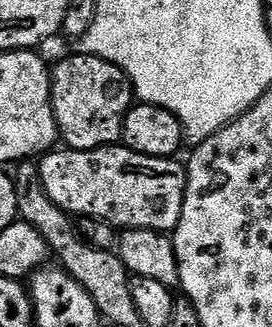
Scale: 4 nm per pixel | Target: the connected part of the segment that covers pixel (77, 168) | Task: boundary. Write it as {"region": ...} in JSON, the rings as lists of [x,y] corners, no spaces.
{"region":[[[123,146],[95,148],[89,152],[63,150],[49,151],[49,156],[41,155],[38,160],[38,171],[45,192],[59,208],[73,217],[93,216],[96,220],[109,220],[117,224],[120,230],[145,228],[151,232],[170,234],[182,216],[182,202],[188,181],[188,173],[179,159],[166,156],[147,156]]]}

